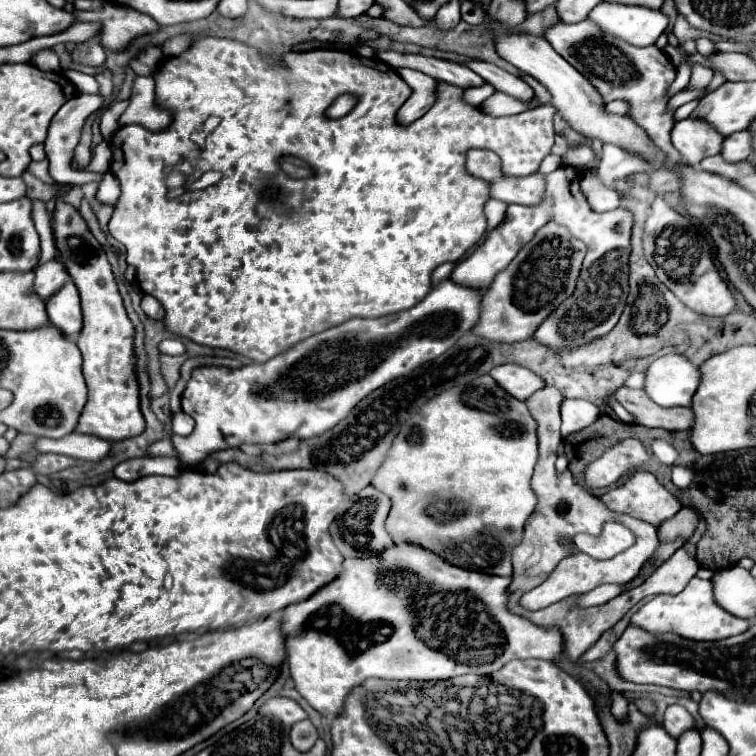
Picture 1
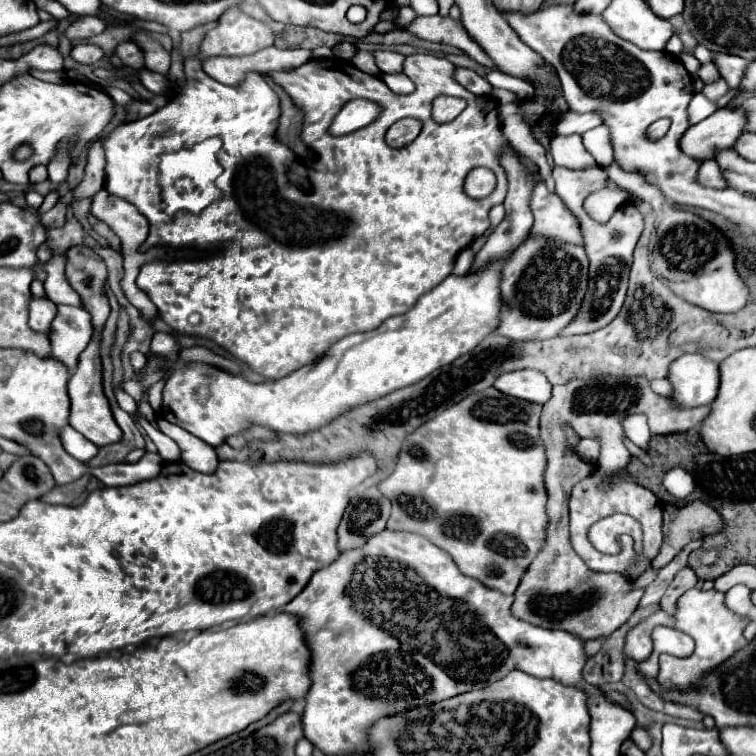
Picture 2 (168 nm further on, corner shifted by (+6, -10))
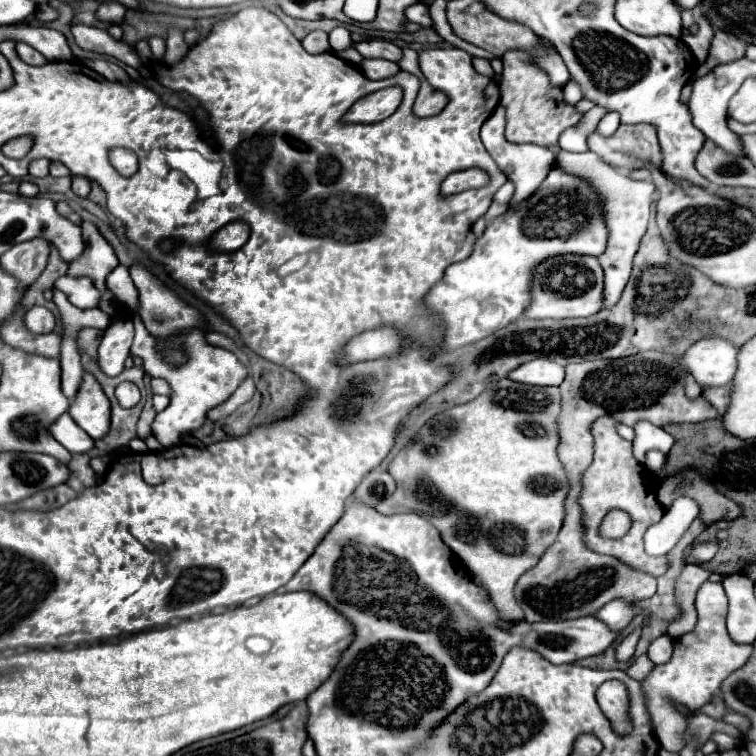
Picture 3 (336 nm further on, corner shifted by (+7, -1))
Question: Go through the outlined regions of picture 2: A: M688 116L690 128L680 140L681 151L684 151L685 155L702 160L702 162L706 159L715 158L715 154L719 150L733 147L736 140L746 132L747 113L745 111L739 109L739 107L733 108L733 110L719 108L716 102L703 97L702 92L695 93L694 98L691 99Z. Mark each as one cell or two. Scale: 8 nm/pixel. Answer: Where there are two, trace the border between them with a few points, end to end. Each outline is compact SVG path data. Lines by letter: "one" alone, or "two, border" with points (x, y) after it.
A: two, border (718, 107), (706, 118), (690, 126)

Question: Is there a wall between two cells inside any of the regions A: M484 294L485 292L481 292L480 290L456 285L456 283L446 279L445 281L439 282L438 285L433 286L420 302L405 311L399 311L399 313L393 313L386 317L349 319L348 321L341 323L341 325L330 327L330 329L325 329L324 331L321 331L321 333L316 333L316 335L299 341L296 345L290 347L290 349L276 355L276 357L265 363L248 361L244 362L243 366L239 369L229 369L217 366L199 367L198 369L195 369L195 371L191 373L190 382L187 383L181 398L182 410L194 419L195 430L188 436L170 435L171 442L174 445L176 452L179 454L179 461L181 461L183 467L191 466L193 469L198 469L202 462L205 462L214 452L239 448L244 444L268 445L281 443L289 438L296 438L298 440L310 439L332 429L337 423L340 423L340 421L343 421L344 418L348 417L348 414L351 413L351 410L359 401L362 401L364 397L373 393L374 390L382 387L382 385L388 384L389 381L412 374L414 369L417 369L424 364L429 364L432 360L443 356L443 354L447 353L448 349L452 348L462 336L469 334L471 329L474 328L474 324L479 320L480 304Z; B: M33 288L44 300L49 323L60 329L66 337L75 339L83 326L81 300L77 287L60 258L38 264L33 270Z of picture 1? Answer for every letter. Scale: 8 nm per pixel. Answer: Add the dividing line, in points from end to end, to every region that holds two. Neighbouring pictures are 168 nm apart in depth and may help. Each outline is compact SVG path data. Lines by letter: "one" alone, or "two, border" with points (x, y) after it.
A: one
B: two, border (71, 280), (67, 280), (46, 302)

